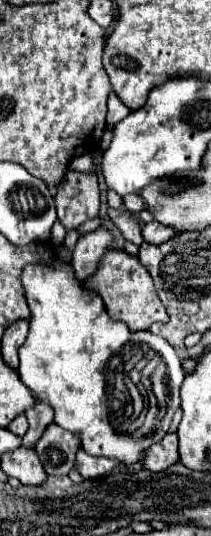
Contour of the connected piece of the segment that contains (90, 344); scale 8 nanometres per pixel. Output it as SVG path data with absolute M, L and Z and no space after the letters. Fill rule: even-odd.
M54 256L50 264L40 262L26 266L22 272L22 286L32 314L26 342L18 350L20 380L36 394L36 398L42 398L54 408L54 422L58 426L80 436L82 448L88 454L118 458L124 464L138 462L140 454L148 446L166 436L170 420L180 406L180 386L184 372L176 350L164 338L154 336L148 330L138 332L138 344L134 344L134 332L130 332L124 322L116 322L106 314L102 298L94 290L88 290L84 282L78 282L78 278L74 278L74 270L70 270L70 262L62 260L60 256ZM132 366L146 366L146 372L140 374L140 382L148 394L148 408L144 418L138 418L138 404L126 386L126 378Z

